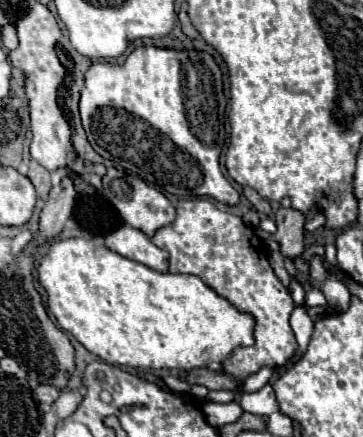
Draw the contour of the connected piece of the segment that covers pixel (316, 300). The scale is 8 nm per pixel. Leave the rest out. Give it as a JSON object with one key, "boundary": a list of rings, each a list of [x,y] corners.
{"boundary":[[[308,290],[304,302],[306,302],[308,306],[326,306],[326,304],[328,304],[326,296],[322,294],[322,290]]]}

